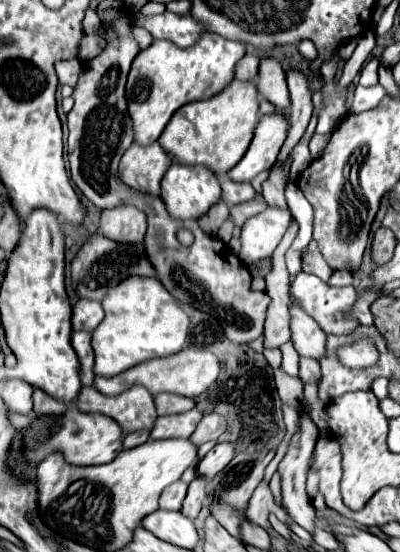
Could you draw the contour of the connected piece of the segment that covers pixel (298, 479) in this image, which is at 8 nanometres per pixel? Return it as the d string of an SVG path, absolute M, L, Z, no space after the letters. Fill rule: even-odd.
M302 417L300 419L300 431L294 435L292 443L290 443L290 449L286 453L286 457L282 459L278 471L282 475L282 495L284 495L284 507L288 509L290 517L302 527L306 529L310 535L314 535L314 529L316 529L316 509L308 497L308 491L306 491L306 473L308 473L308 465L310 465L310 459L312 459L312 451L314 451L314 445L316 445L316 439L318 439L318 427Z

